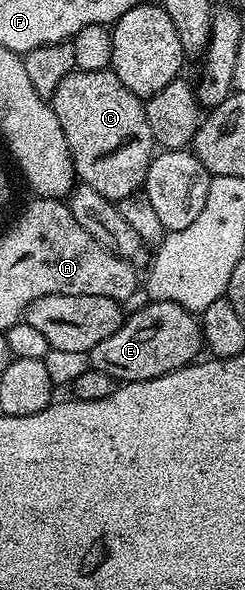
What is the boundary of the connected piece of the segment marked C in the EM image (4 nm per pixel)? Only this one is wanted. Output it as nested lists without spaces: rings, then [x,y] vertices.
[[[110,69],[101,71],[81,71],[65,75],[57,86],[57,91],[49,99],[51,110],[61,123],[61,131],[65,131],[65,139],[69,143],[71,158],[75,164],[76,178],[82,184],[101,191],[105,199],[120,203],[127,197],[138,194],[143,188],[143,180],[157,146],[153,139],[153,131],[149,131],[149,119],[144,102]]]

